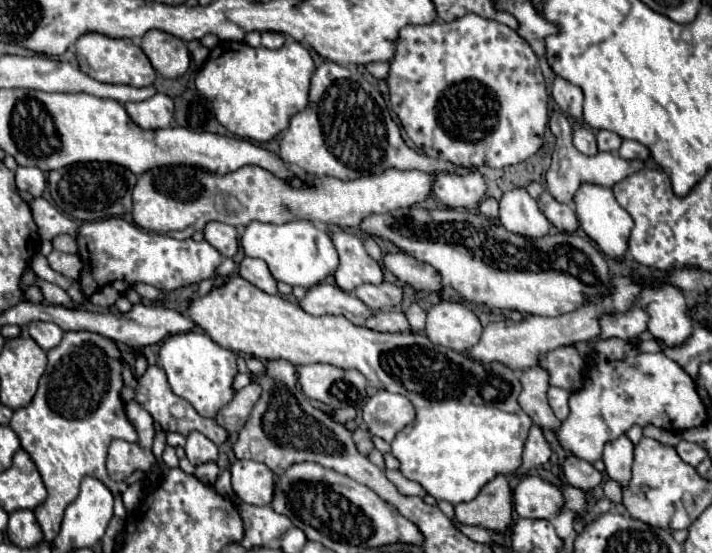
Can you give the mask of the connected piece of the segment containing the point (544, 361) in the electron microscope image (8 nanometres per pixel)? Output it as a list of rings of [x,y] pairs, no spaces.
[[[563,346],[563,348],[543,354],[539,366],[549,370],[551,386],[569,388],[569,390],[577,390],[583,386],[585,360],[573,346]]]

